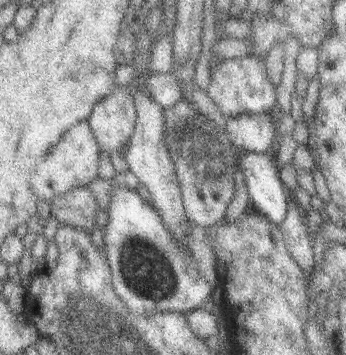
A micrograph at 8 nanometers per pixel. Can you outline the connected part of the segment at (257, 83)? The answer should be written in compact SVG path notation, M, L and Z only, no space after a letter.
M247 55L226 59L210 66L209 82L204 90L223 117L275 112L275 88L269 83L265 73L264 60L257 57Z

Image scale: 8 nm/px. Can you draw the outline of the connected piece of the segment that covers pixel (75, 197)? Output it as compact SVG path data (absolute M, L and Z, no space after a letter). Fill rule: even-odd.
M87 187L72 188L65 195L53 198L50 215L58 225L75 227L90 232L95 226L95 211L98 206L93 192Z

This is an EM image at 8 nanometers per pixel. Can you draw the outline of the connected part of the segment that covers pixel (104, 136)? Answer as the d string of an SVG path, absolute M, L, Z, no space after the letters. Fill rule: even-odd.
M118 84L114 85L114 89L105 98L93 105L86 121L101 153L109 155L121 150L131 136L135 117L136 112L132 97L128 95L123 86Z

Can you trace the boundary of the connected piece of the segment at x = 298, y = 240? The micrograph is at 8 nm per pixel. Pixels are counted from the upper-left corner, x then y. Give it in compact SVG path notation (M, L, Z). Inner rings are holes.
M291 193L286 198L286 203L285 217L278 224L282 241L291 258L305 272L305 277L309 278L309 274L315 267L314 252L310 245L312 234L308 232L308 228L304 225L303 210L298 207Z

